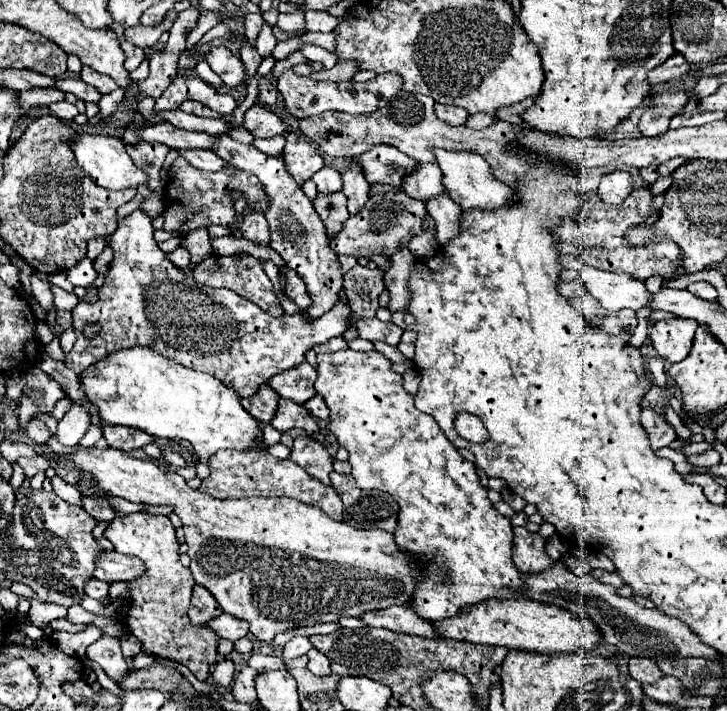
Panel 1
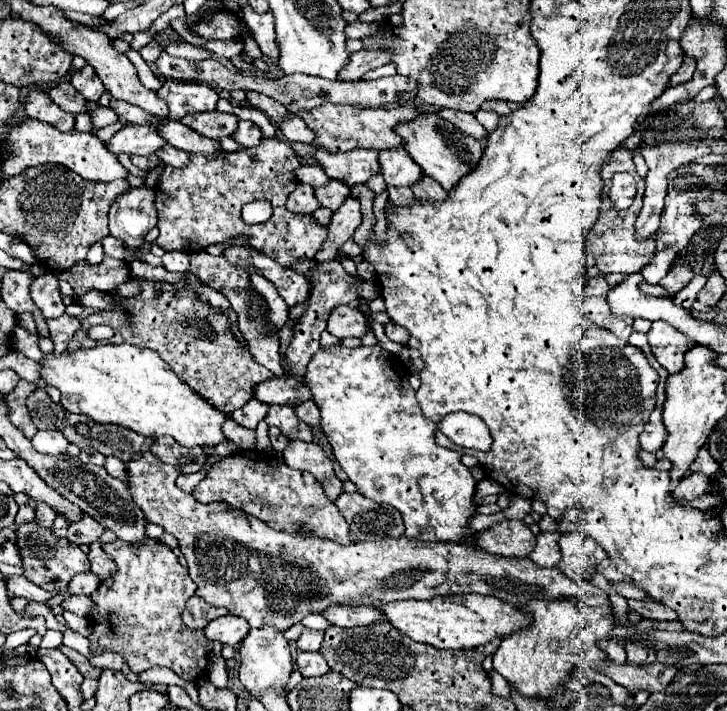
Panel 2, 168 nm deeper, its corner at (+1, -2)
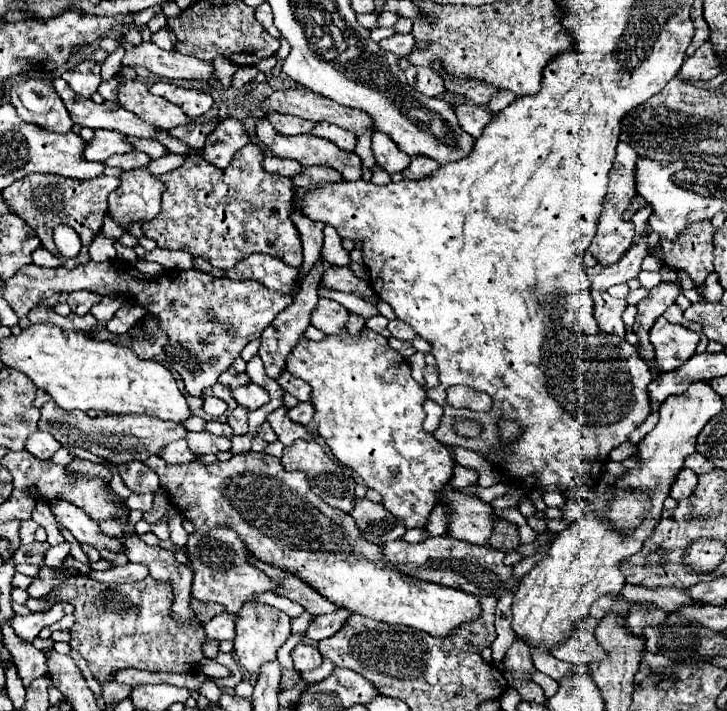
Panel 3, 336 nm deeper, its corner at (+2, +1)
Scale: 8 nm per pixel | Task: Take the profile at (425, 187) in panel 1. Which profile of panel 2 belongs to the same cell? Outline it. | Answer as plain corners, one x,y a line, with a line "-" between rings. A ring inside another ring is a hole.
382,150
380,152
380,166
382,176
388,186
412,186
416,184
424,172
422,168
408,156
404,150

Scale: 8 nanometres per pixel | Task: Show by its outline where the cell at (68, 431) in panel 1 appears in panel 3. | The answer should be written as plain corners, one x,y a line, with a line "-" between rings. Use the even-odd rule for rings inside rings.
35,431
29,439
27,439
27,445
25,449
35,455
37,459
49,459
53,457
53,453
59,449
59,441
55,437
51,437
51,433
45,433
45,431

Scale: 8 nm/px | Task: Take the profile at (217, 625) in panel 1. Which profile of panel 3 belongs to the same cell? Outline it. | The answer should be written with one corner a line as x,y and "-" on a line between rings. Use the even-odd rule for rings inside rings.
221,613
221,615
213,617
209,623
205,623
205,633
207,633
207,639
233,641
233,637
235,637
235,615

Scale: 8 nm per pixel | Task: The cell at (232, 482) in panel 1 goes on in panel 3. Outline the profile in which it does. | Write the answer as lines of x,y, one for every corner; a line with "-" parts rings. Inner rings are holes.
247,451
233,455
229,461
215,461
211,465
205,465
201,461
171,465
165,463
161,457
149,457
145,465
157,473
161,487
167,489
169,503
177,507
177,511
185,519
189,519
199,533
209,533
217,525
227,525
229,529
239,533
239,539
251,549
255,559
289,571
291,575
311,585
317,593
327,597
331,603
349,609
351,613
359,613
375,621
415,627
433,637
445,637
457,625
477,619
481,613
477,597
459,589
431,585
429,581
415,581
415,577
403,577
399,569
387,565
383,549
367,541
359,533
359,527
349,513
329,507
321,497
311,491
303,471
285,471
281,461
273,455

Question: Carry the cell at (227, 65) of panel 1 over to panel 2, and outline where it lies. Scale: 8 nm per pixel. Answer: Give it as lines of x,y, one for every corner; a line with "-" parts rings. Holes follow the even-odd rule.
244,90
244,92
246,92
246,96
248,96
248,100
250,100
250,104
252,104
254,108
262,110
264,114
268,114
268,118
272,118
276,124
280,122
280,118
286,116
286,108
284,108
278,100
270,98
270,96
266,96
266,94
254,92
254,90

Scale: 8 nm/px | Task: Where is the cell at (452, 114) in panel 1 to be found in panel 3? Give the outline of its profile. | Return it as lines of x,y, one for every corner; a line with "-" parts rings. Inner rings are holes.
465,103
465,105
459,105
455,109
457,113
457,119
459,119
459,125
465,133
469,133
473,139
477,139
481,135
481,129
493,119
491,111
483,105
475,105
475,103

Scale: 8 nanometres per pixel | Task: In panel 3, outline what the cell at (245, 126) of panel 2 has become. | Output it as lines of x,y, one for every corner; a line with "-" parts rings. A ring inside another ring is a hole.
225,119
207,135
201,155
205,161
215,165
217,169
225,169
231,163
233,155
247,143
249,139
241,121

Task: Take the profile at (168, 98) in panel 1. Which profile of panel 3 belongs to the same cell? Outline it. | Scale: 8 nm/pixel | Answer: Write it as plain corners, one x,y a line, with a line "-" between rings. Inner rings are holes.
157,81
149,87
149,91
153,95
159,95
159,97
179,105
183,109
183,113
191,119
197,119
197,117
205,115
213,105
213,99
211,99
209,93
185,89
185,87
179,87
175,83
171,83
171,81

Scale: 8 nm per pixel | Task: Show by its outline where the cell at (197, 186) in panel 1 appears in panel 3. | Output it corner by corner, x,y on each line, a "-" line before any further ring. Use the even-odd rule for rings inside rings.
251,143
235,155
225,171
207,163
199,153
187,155
179,169
161,175
167,185
161,211
151,223
141,223
143,233
155,239
161,249
189,251
223,271
253,253
277,257
285,265
299,269
303,251
299,231
291,221
295,188
290,178
267,173
261,163
263,151

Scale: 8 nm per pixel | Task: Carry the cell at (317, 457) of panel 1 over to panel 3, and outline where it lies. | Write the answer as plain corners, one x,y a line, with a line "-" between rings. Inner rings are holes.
295,441
293,445
283,449
283,457
281,463
287,471
303,471
309,479
309,487
315,495
319,495
327,505
337,507
341,511
351,511
355,507
355,479
351,477
351,473
341,467
337,461
333,461
319,443
315,441

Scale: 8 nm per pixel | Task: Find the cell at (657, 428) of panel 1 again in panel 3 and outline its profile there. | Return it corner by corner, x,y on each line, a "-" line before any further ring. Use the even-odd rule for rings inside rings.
653,411
653,413
651,413
651,415
649,415
649,417
647,417
639,427
637,427
631,435
629,435
629,441
637,445
637,443
639,443
639,441
649,433
649,431
653,431
653,427
657,425
657,419
659,419
659,413

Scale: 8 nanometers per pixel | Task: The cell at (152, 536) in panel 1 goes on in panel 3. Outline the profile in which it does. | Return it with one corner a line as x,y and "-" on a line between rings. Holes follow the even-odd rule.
73,575
49,593
51,603
71,603
75,607
75,625
71,629
71,649
75,649
89,665
93,677
99,683
111,681
115,671
121,669
147,669
147,671
167,671
167,673
189,673
203,659
201,645
205,641
205,631
201,627
177,625
171,617
173,593
171,587
159,583
151,577
139,583
123,583
123,585
103,585
91,581
91,577

